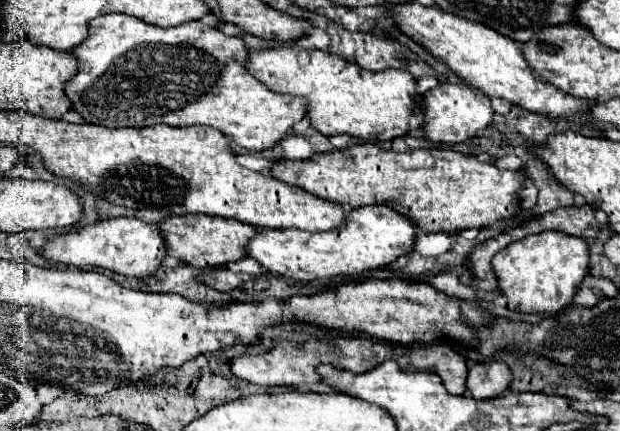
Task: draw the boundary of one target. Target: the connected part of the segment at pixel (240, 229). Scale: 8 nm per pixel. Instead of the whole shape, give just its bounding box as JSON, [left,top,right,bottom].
[159,214,257,268]

